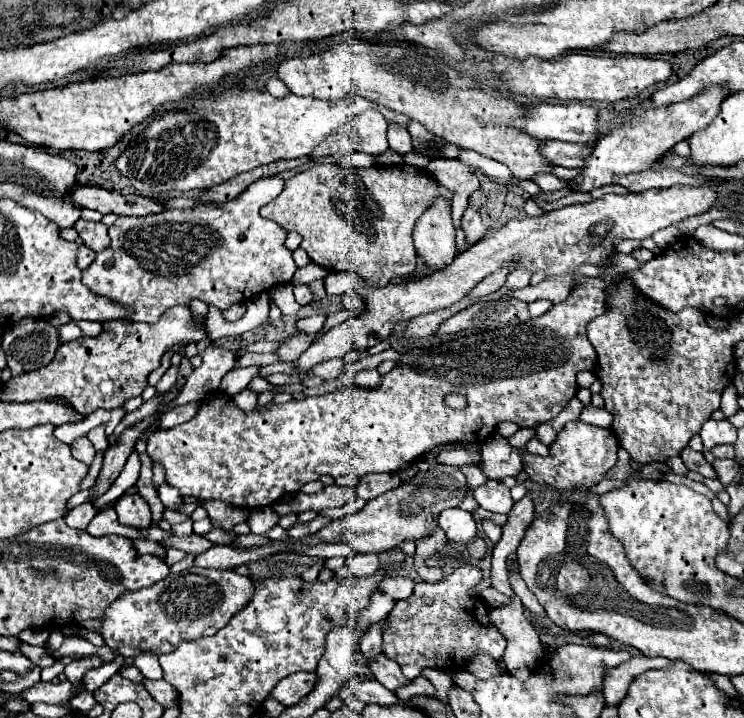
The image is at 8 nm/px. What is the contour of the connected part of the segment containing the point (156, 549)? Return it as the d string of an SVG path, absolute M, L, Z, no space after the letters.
M130 540L132 546L136 548L138 554L156 554L156 556L166 556L166 550L162 550L158 544L150 542L150 540Z

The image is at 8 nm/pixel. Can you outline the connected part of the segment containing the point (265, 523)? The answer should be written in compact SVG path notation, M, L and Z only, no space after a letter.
M258 508L248 518L248 526L252 534L266 534L276 524L278 524L278 514L272 508Z

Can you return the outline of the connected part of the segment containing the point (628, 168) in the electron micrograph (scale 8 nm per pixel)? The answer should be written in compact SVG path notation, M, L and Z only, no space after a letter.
M700 92L696 100L686 100L684 104L674 104L672 108L648 108L640 124L628 124L628 128L620 128L620 132L608 132L596 142L592 154L586 158L576 190L592 192L594 188L614 184L616 176L628 176L652 168L668 150L672 150L674 144L708 128L724 98L726 96L720 96L720 92Z

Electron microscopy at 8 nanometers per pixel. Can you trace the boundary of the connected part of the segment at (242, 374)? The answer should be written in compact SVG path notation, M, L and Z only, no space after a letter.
M250 366L250 368L238 368L238 370L230 370L222 382L220 382L220 392L222 394L236 394L236 392L242 392L250 380L258 374L258 366Z

